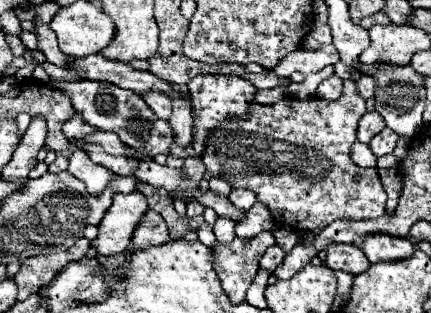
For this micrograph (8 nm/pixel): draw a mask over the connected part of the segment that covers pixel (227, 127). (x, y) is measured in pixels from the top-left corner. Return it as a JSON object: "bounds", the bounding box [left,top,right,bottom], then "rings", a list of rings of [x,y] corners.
{"bounds":[202,80,386,230],"rings":[[[344,80],[344,90],[342,96],[334,102],[330,100],[322,100],[322,98],[308,98],[308,100],[298,100],[298,98],[284,98],[280,100],[280,104],[256,104],[252,102],[248,106],[248,120],[224,120],[224,124],[220,124],[220,128],[216,128],[216,132],[208,134],[208,144],[204,148],[202,160],[206,166],[206,172],[210,176],[222,176],[232,188],[246,188],[256,192],[258,200],[270,208],[270,212],[274,214],[274,220],[278,224],[286,224],[292,230],[322,230],[326,228],[330,222],[340,220],[340,218],[378,218],[384,214],[384,204],[386,204],[386,192],[384,186],[380,182],[378,176],[378,168],[360,168],[358,164],[354,164],[354,160],[350,158],[350,148],[356,142],[356,126],[360,122],[360,116],[364,116],[366,112],[366,100],[356,92],[356,82],[354,80]]]}

